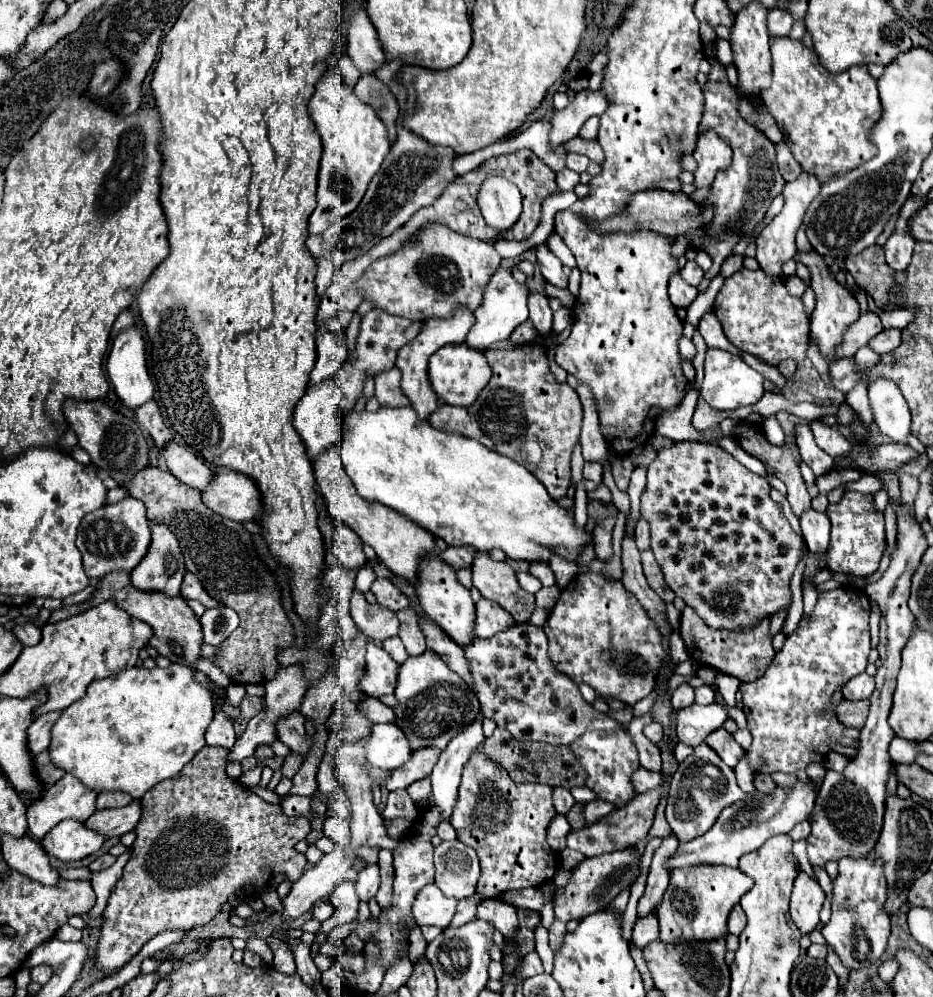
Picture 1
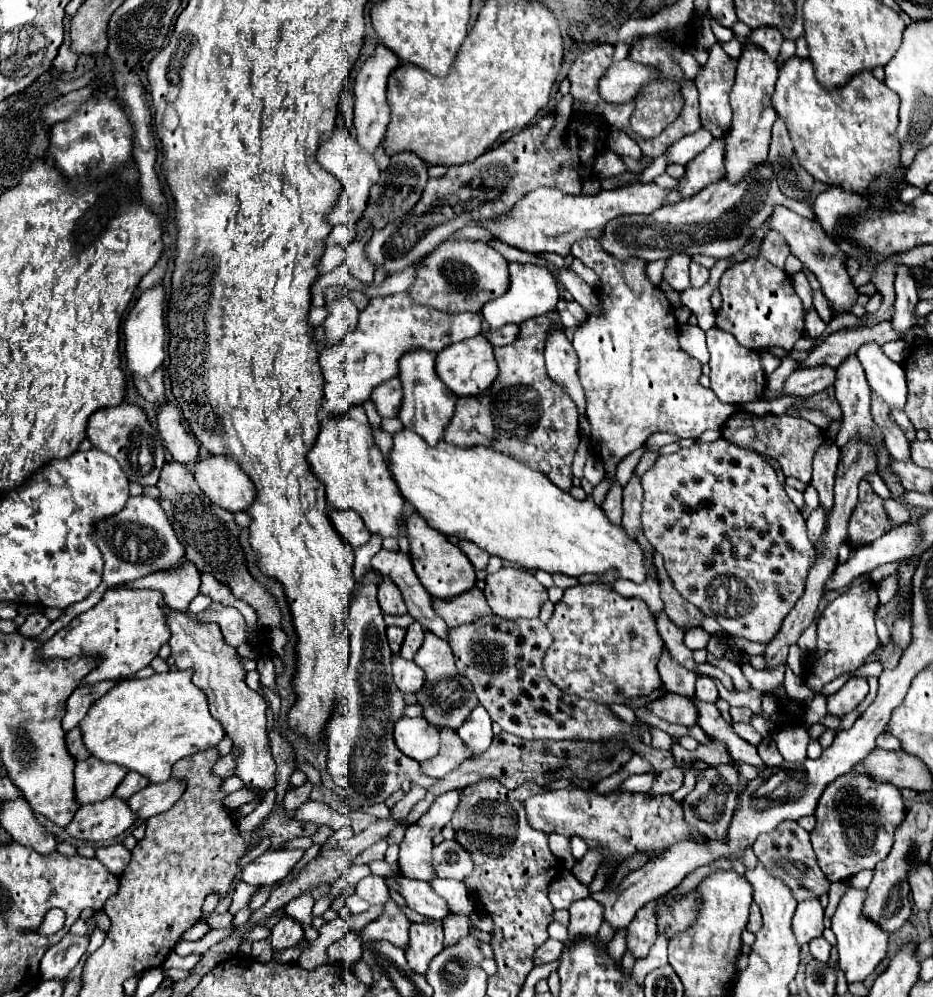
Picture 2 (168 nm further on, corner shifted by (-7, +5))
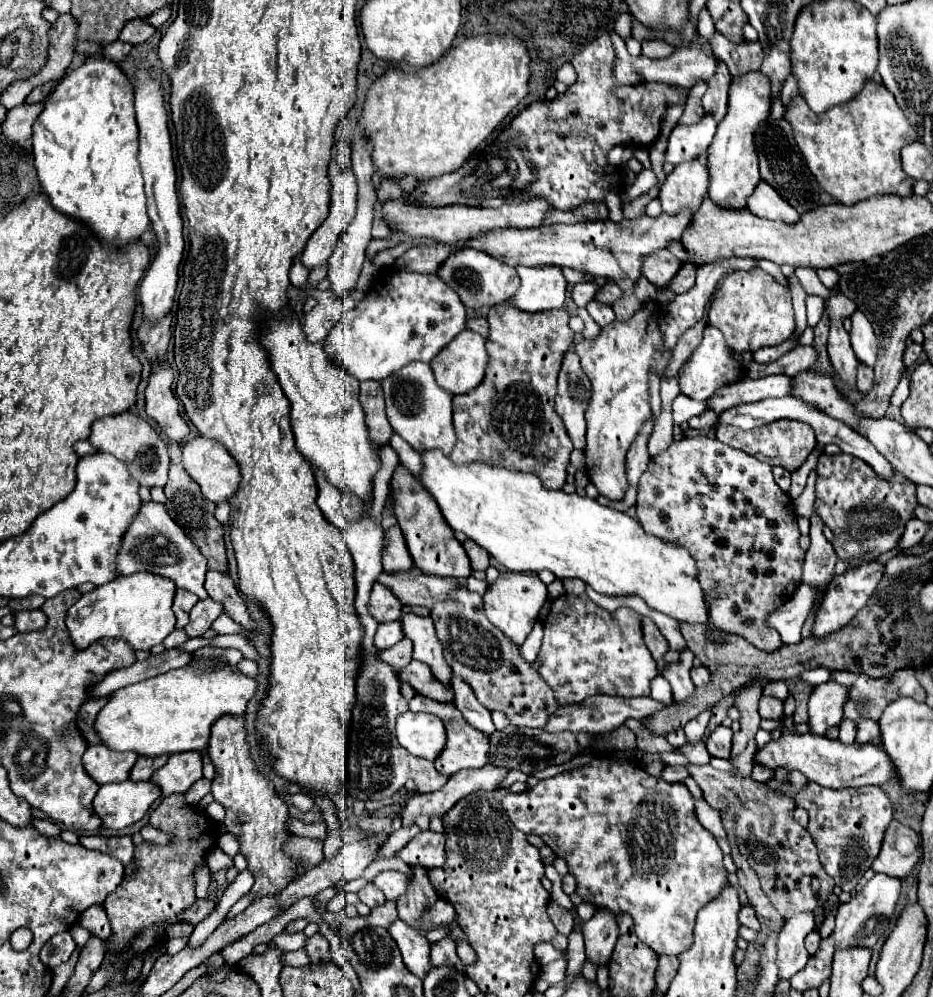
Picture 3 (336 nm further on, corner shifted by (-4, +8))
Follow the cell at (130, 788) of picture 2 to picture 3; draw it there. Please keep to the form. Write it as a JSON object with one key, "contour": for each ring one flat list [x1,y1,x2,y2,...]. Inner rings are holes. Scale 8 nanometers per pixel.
{"contour":[[166,754,162,758,138,758,138,762,134,764,134,768,130,772,130,778,132,780,148,780,148,778,152,778,152,774,158,768,162,768,166,764,166,760,168,760]]}

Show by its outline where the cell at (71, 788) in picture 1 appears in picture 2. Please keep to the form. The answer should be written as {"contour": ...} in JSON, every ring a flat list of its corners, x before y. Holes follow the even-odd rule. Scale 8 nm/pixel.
{"contour":[[89,757,75,763,75,801,77,805,97,803,113,795,125,777,125,769]]}

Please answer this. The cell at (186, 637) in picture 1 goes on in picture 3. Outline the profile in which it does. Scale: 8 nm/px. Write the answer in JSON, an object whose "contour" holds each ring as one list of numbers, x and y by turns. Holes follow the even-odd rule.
{"contour":[[222,716,212,726,212,738,208,746,210,760,216,768,216,778,212,782,212,796,226,808,226,828,234,834,240,842,240,852,248,860,248,868,254,876,252,890,232,906,224,922,241,914,256,896,278,896,290,880,298,878,306,870,298,866,298,862,288,856,282,848,284,842,292,836,286,822,288,822,288,806,280,800,274,792,274,784,256,770,254,760,250,758,250,746,246,742,244,730,244,716]]}

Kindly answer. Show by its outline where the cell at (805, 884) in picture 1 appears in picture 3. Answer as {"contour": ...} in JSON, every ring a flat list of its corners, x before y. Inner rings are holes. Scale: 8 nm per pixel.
{"contour":[[800,914,786,920,778,936,778,980,790,980,806,966,810,954,804,948,804,938,814,926,814,914]]}

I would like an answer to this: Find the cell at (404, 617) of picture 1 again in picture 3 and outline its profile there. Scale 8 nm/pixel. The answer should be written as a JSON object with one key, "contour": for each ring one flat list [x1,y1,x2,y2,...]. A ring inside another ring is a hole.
{"contour":[[404,638,398,644,394,644,392,648,380,650,378,658,382,662,386,662,388,666,392,666,392,670,398,674,398,670,402,670,402,666,408,666,412,660,412,642,408,638]]}

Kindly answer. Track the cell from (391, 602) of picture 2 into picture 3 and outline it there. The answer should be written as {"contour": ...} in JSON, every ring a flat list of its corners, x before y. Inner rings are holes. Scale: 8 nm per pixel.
{"contour":[[378,582,372,586,368,606,370,606,370,616,374,616,374,620,380,624,398,620,402,614,402,604,398,602,398,598,394,598,394,594]]}

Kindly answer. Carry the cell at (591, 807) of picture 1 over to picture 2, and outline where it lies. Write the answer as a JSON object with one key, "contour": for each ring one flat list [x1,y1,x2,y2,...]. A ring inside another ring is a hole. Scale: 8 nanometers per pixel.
{"contour":[[631,775,623,781,623,785,619,787,619,791,627,791,627,793,647,793,653,785,655,777,651,775]]}

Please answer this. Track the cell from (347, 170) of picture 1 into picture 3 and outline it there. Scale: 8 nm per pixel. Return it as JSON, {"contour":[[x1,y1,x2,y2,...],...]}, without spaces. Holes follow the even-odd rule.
{"contour":[[332,164,332,198,330,198,330,212,320,228,310,236,300,260,302,264,312,270,316,266,328,266,330,254,338,244,338,238,352,222,356,214,356,178,352,172,344,172,340,166]]}

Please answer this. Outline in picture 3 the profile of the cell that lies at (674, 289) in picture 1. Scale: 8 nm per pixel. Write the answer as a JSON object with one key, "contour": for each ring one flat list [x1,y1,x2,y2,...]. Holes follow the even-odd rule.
{"contour":[[658,250,658,254,650,254,650,258,646,258,646,262,642,264,642,276,650,284,662,288,674,278,680,266,682,262,668,250]]}

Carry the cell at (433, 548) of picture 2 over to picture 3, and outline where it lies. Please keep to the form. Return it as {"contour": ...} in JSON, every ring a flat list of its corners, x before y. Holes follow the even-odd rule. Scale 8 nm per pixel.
{"contour":[[402,464,396,466,392,478,390,478,390,494,392,494,392,508,398,518,398,524,404,532,406,546,414,558,414,564,432,576,448,576,448,578,468,578,472,574,468,556,464,552,464,546,454,538,454,530,446,526,446,520,442,518,442,512,438,510,438,504,426,490,422,490,422,482,418,482,416,476,410,474,408,468]]}

